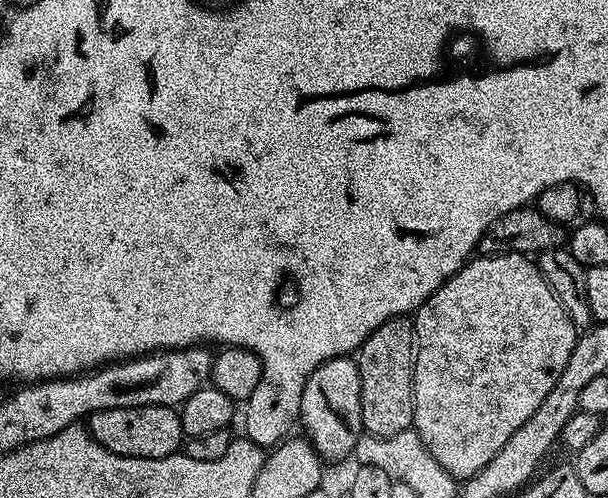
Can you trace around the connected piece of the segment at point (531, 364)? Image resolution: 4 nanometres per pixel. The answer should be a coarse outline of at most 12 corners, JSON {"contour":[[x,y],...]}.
{"contour":[[477,256],[415,311],[412,429],[475,476],[579,337],[536,261]]}

